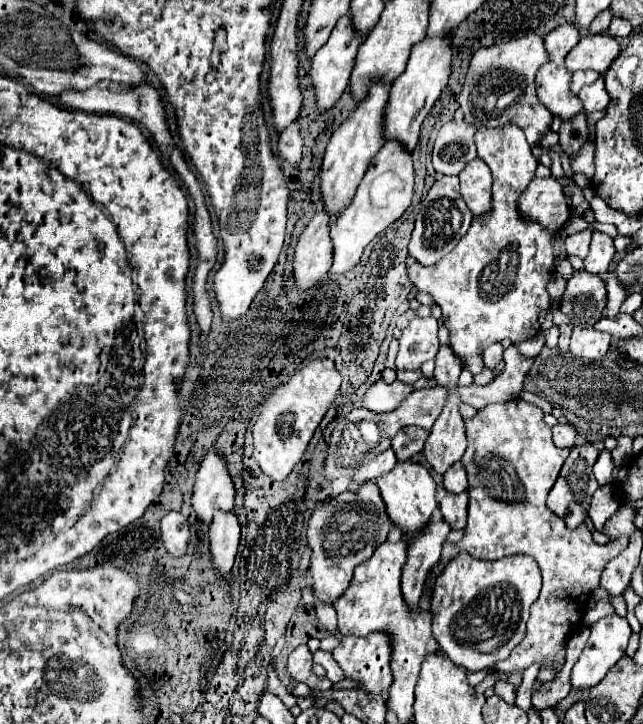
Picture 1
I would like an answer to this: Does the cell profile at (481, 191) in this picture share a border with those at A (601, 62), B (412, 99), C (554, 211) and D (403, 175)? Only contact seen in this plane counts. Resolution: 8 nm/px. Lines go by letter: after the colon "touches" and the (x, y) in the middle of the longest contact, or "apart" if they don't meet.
A: apart
B: apart
C: apart
D: apart

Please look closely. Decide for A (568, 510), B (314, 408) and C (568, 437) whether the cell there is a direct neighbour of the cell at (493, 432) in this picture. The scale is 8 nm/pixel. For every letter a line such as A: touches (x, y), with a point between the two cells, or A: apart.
A: touches (550, 491)
B: apart
C: touches (554, 443)

